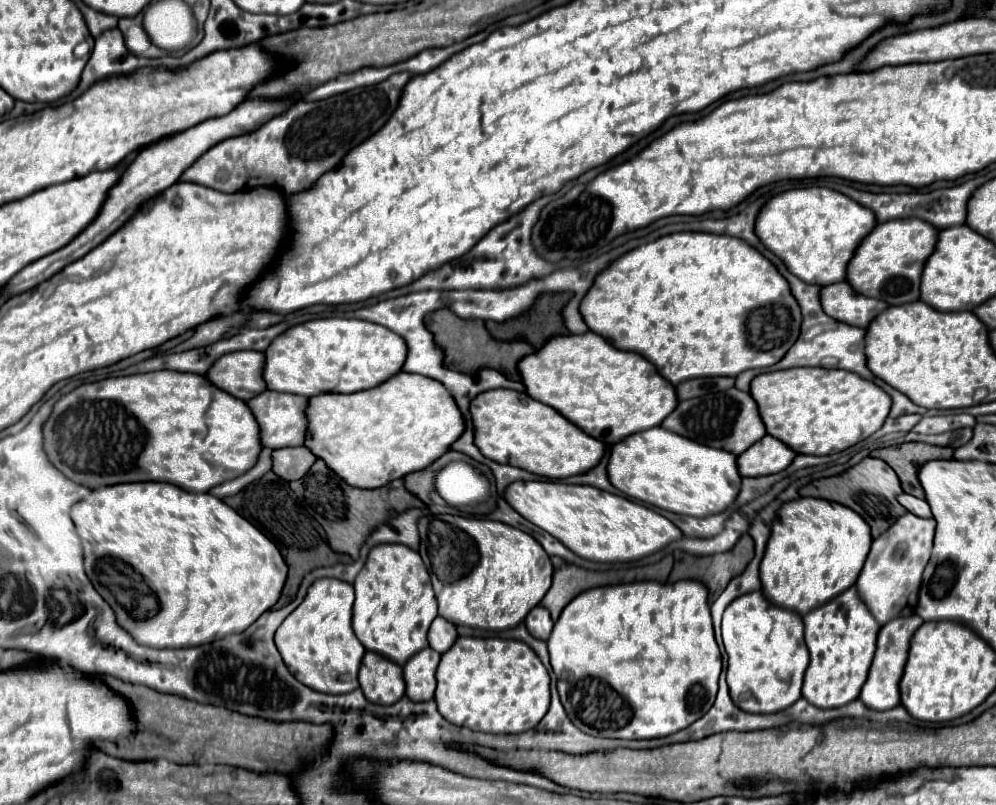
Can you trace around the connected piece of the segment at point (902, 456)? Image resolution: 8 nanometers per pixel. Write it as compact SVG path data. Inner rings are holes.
M909 442L909 444L901 444L901 446L879 448L879 450L873 450L871 456L885 460L897 472L903 492L925 498L925 492L917 478L919 468L929 460L953 458L953 448L949 448L949 446L941 448L941 446L931 446L931 444L919 446L919 444L923 444L923 442Z

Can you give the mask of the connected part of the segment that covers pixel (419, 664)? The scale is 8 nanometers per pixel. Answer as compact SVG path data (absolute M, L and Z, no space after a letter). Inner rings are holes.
M423 648L415 656L407 660L403 666L403 678L407 684L407 698L413 702L427 702L433 698L435 692L435 670L441 660L441 654L437 654L431 648Z

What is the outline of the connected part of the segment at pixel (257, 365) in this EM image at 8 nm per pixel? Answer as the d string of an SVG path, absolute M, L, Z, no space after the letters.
M231 352L213 364L205 378L213 386L219 386L219 390L225 390L239 400L249 400L265 390L261 378L263 360L263 352Z

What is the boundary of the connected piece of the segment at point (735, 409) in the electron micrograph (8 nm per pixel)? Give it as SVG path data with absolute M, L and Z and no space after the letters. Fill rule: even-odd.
M729 388L723 392L705 394L691 400L681 400L677 408L661 422L661 426L669 432L675 432L679 436L691 438L699 444L727 450L735 456L745 452L751 444L761 440L765 436L763 422L759 418L759 410L751 394L741 392L737 388Z

